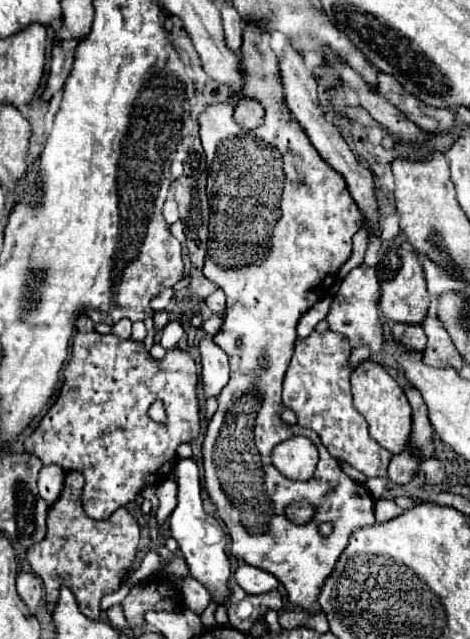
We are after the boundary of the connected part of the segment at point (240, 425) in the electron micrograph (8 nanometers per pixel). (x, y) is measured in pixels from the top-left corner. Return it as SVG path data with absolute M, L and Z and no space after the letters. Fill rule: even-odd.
M245 26L245 32L243 32L243 46L241 46L241 54L243 54L243 64L241 64L241 70L243 70L243 76L245 76L245 84L241 88L239 94L235 94L231 100L227 102L219 102L219 104L211 104L207 106L201 114L199 114L199 136L201 136L201 144L203 144L203 150L205 150L205 162L207 162L207 188L209 188L209 206L211 206L211 220L209 220L209 240L207 240L207 256L205 256L205 266L203 266L203 274L207 280L211 280L217 288L221 288L227 296L227 312L225 312L225 324L223 328L215 334L215 344L219 348L225 350L225 354L229 356L229 364L231 364L231 378L229 378L229 384L223 388L223 392L219 394L217 402L219 402L219 408L215 412L215 416L209 420L209 426L207 426L207 434L205 434L205 442L203 442L203 466L205 466L205 490L209 494L209 498L213 500L213 504L217 506L217 514L219 518L225 522L227 530L229 530L229 536L231 536L231 554L239 560L239 562L245 562L245 564L251 564L251 566L257 566L257 568L263 568L265 572L273 574L281 584L283 588L287 590L287 598L291 604L295 606L301 606L305 608L307 612L319 612L321 606L317 602L317 596L325 584L325 580L329 578L329 574L333 572L333 568L337 566L337 560L341 556L341 552L347 548L347 542L351 538L351 534L357 530L357 528L363 528L363 526L373 526L375 524L375 500L369 496L367 488L355 480L351 480L339 466L339 462L329 456L327 448L323 446L321 448L321 440L319 436L309 430L309 428L301 428L301 426L289 426L281 420L281 410L283 410L283 404L281 404L281 384L283 384L283 376L285 376L285 370L289 366L289 360L293 356L293 344L295 344L295 326L299 322L299 318L315 304L319 302L321 298L325 298L331 290L331 286L335 284L337 280L337 272L339 268L349 260L351 256L351 240L355 236L355 232L363 226L363 218L361 218L361 212L357 210L357 204L353 202L349 190L347 190L347 184L345 180L341 180L341 176L337 176L337 172L333 172L333 168L329 168L329 164L319 156L319 152L313 148L311 140L305 136L305 130L301 128L301 124L297 120L293 120L287 104L283 102L285 96L283 96L283 88L281 88L281 76L279 76L279 62L277 62L277 56L273 54L273 50L269 48L269 38L267 34L261 34L257 26ZM239 98L255 98L257 102L261 102L261 106L265 108L265 122L263 126L255 128L255 130L247 130L247 132L241 132L239 126L233 122L233 102L239 100ZM239 138L243 140L263 140L265 144L273 146L275 150L279 150L279 154L239 154ZM251 396L259 396L259 406L251 406ZM293 436L307 436L317 448L319 448L319 464L315 468L315 474L311 480L307 482L297 482L297 480L289 480L285 478L273 464L271 464L271 450L281 442L281 440L287 440L287 438L293 438ZM297 498L307 498L315 508L317 508L317 514L315 518L305 524L305 526L297 526L293 522L287 520L285 516L285 506L289 506L293 500ZM323 522L331 522L333 524L333 532L329 536L321 536L319 534L319 524Z

